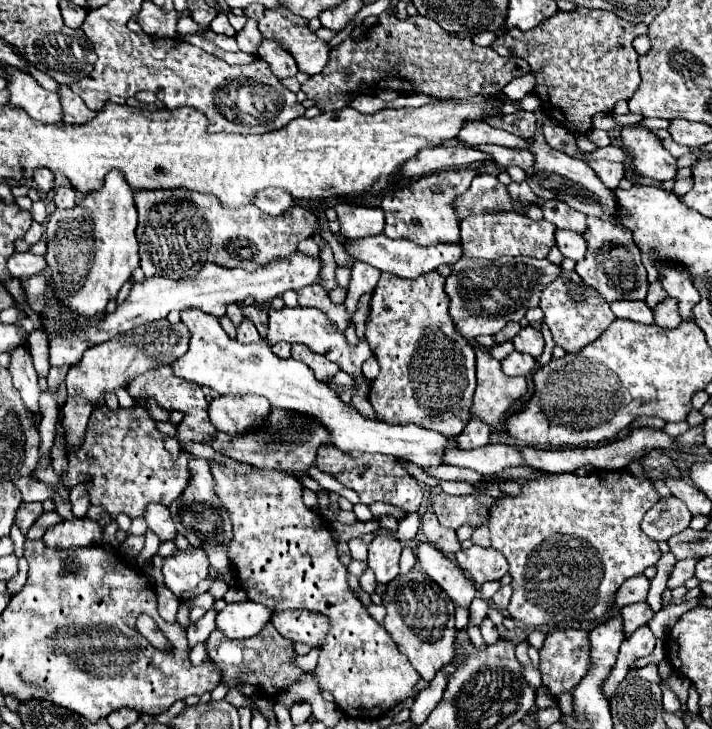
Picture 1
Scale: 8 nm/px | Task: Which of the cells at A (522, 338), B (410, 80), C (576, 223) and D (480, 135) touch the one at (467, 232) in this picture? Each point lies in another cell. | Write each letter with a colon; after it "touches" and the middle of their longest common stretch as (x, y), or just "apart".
A: apart
B: apart
C: touches (550, 223)
D: apart

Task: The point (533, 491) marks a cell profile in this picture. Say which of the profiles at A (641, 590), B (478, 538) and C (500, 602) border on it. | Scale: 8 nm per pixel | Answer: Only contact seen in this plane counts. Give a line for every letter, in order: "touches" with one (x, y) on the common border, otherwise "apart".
A: touches (622, 583)
B: touches (489, 534)
C: touches (510, 597)

